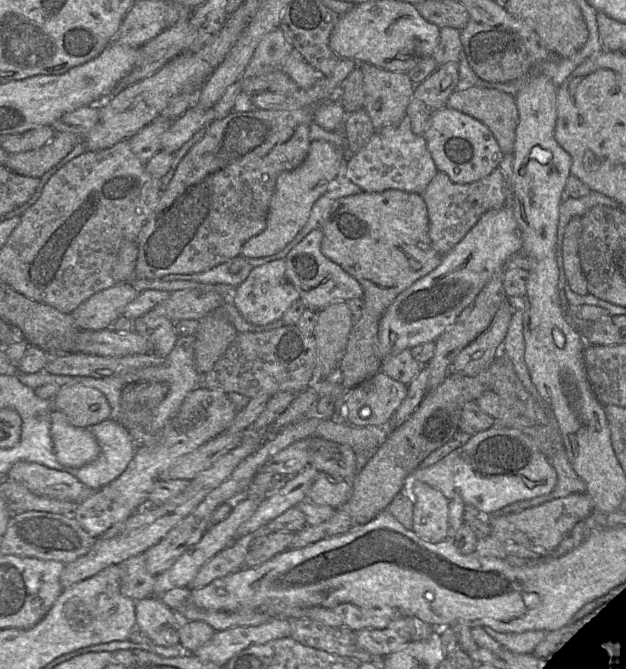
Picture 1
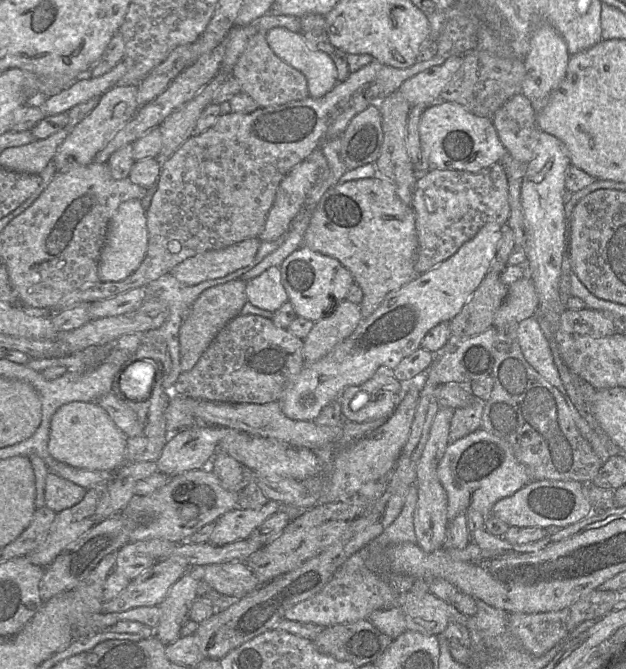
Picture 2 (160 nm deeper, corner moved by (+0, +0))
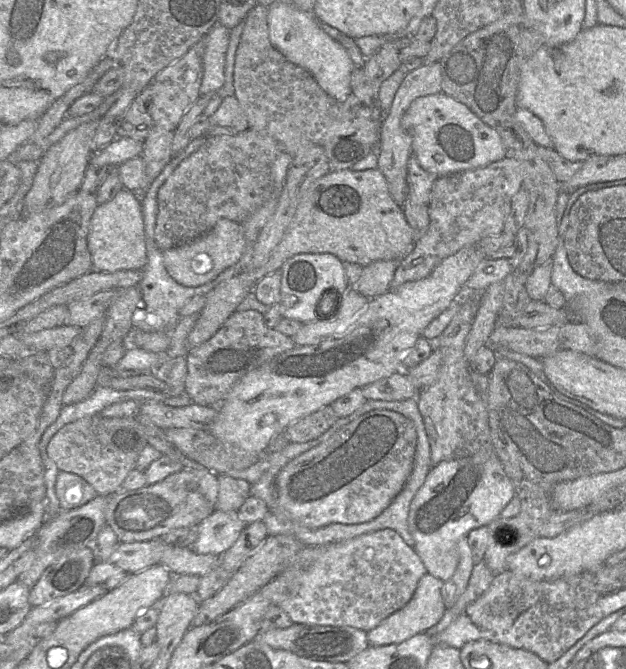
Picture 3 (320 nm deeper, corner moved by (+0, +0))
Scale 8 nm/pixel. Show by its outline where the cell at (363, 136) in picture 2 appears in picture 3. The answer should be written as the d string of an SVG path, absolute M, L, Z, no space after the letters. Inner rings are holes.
M257 4L246 16L238 45L233 85L249 128L273 137L281 149L293 156L313 145L324 148L330 171L350 169L376 151L383 115L378 105L344 104L329 96L306 69L294 64L270 42L268 8Z

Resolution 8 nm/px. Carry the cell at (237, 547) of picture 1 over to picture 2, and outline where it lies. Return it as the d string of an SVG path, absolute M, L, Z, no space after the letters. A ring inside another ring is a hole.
M189 572L182 575L170 588L158 606L160 620L154 636L167 645L180 638L182 626L188 621L189 611L196 599L199 580Z

